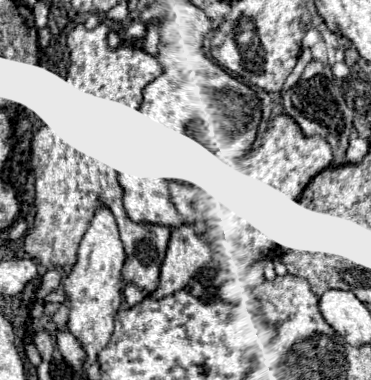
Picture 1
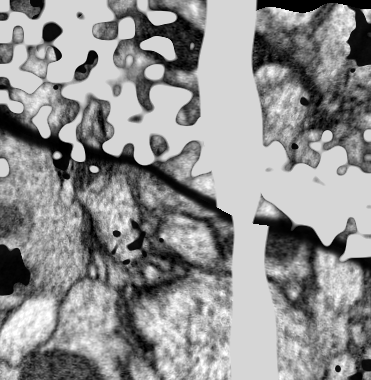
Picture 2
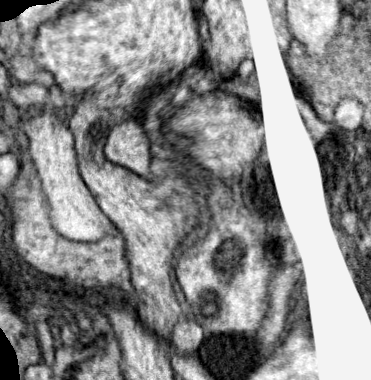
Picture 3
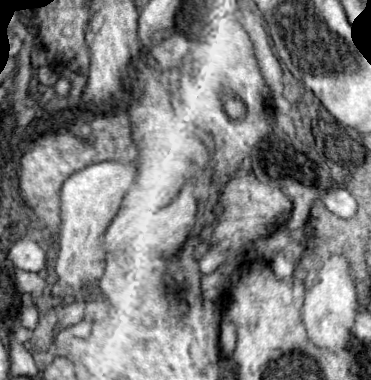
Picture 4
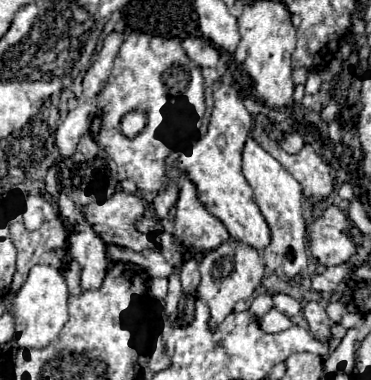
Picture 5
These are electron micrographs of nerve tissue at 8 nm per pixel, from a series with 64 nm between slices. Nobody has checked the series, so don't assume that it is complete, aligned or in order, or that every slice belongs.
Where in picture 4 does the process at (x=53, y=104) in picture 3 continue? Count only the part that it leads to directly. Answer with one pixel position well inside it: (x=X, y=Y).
(x=97, y=312)

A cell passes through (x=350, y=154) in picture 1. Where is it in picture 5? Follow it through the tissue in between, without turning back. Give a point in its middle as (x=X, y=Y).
(x=36, y=210)

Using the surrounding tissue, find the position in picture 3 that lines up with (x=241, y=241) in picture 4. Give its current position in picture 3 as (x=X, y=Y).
(x=215, y=102)

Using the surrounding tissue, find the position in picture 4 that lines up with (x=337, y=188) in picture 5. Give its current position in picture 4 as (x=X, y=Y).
(x=15, y=183)

